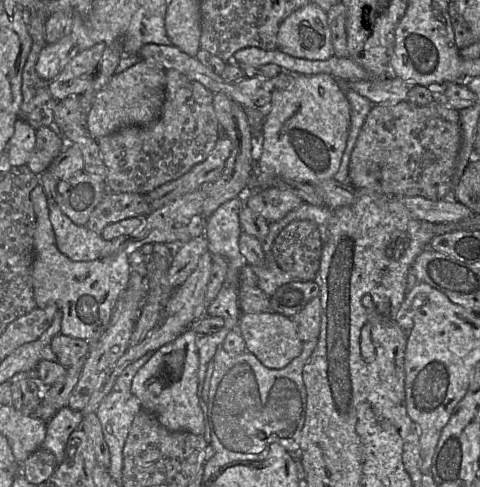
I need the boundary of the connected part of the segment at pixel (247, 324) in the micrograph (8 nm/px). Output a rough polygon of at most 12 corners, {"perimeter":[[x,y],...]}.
{"perimeter":[[243,313],[238,329],[266,367],[299,356],[303,341],[292,318]]}

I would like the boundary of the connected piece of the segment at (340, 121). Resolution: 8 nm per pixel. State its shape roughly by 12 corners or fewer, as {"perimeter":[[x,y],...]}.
{"perimeter":[[296,75],[266,108],[253,160],[310,184],[339,169],[350,104]]}

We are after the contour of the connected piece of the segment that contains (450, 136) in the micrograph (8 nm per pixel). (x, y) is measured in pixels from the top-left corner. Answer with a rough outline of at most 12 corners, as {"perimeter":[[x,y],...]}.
{"perimeter":[[376,104],[348,181],[395,196],[453,193],[459,111]]}

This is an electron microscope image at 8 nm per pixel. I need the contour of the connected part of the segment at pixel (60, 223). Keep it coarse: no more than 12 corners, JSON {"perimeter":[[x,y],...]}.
{"perimeter":[[54,199],[50,221],[59,251],[75,262],[91,261],[112,240],[74,224]]}

